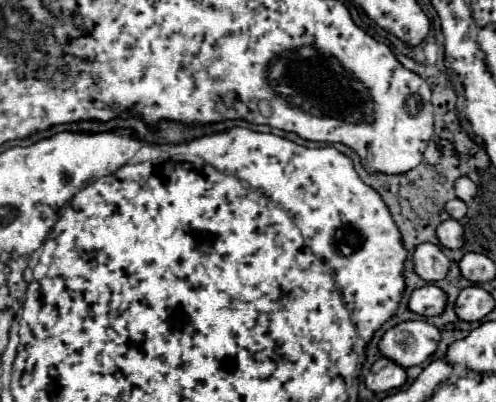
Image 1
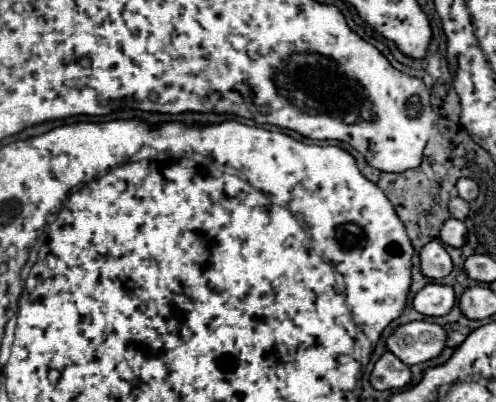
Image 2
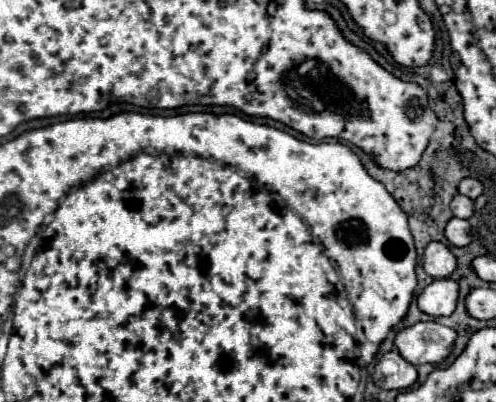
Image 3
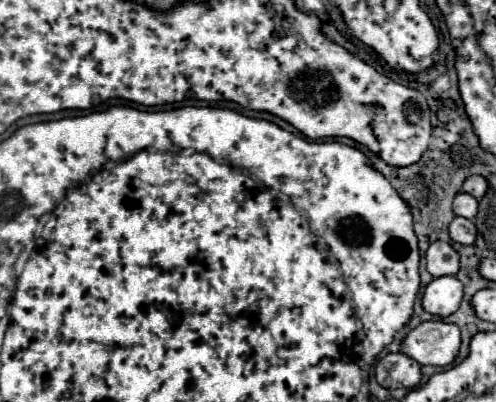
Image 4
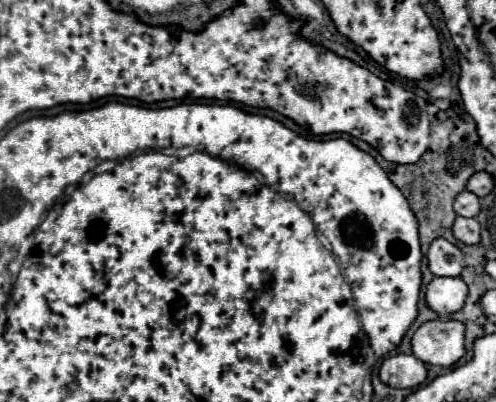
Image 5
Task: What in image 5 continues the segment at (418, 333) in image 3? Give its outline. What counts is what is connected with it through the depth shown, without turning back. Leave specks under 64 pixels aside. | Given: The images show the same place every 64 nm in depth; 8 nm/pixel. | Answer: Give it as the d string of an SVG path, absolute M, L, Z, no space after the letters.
M458 320L424 322L412 336L412 354L430 366L452 366L464 356L464 324Z

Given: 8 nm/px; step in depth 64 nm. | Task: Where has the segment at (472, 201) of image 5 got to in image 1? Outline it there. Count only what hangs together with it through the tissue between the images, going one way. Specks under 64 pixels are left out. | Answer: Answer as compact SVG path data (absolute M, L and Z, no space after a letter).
M452 198L450 202L446 202L446 212L454 218L454 220L460 220L464 214L466 214L466 204L458 198Z

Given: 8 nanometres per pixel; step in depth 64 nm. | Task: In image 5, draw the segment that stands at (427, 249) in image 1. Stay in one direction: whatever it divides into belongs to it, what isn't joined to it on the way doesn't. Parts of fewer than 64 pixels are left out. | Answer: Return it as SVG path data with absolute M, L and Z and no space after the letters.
M436 238L426 254L428 268L434 276L460 276L462 272L462 252L458 246L444 238Z

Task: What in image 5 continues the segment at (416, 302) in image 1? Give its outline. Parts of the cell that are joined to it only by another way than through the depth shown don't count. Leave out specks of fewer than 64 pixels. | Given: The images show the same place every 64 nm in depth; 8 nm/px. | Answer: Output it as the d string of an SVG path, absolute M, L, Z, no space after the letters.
M434 278L426 288L426 304L440 316L458 312L466 300L468 286L460 278Z

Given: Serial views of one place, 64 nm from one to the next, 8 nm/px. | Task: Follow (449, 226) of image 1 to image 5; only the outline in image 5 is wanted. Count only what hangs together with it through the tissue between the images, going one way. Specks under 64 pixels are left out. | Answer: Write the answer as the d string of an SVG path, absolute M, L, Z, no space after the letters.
M458 216L452 226L452 234L456 240L464 244L478 244L480 242L480 224L474 218Z

